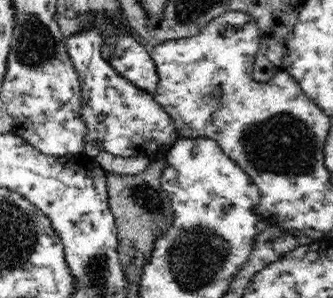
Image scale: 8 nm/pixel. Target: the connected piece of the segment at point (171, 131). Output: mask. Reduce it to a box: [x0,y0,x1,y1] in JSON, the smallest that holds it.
[68,24,180,163]

